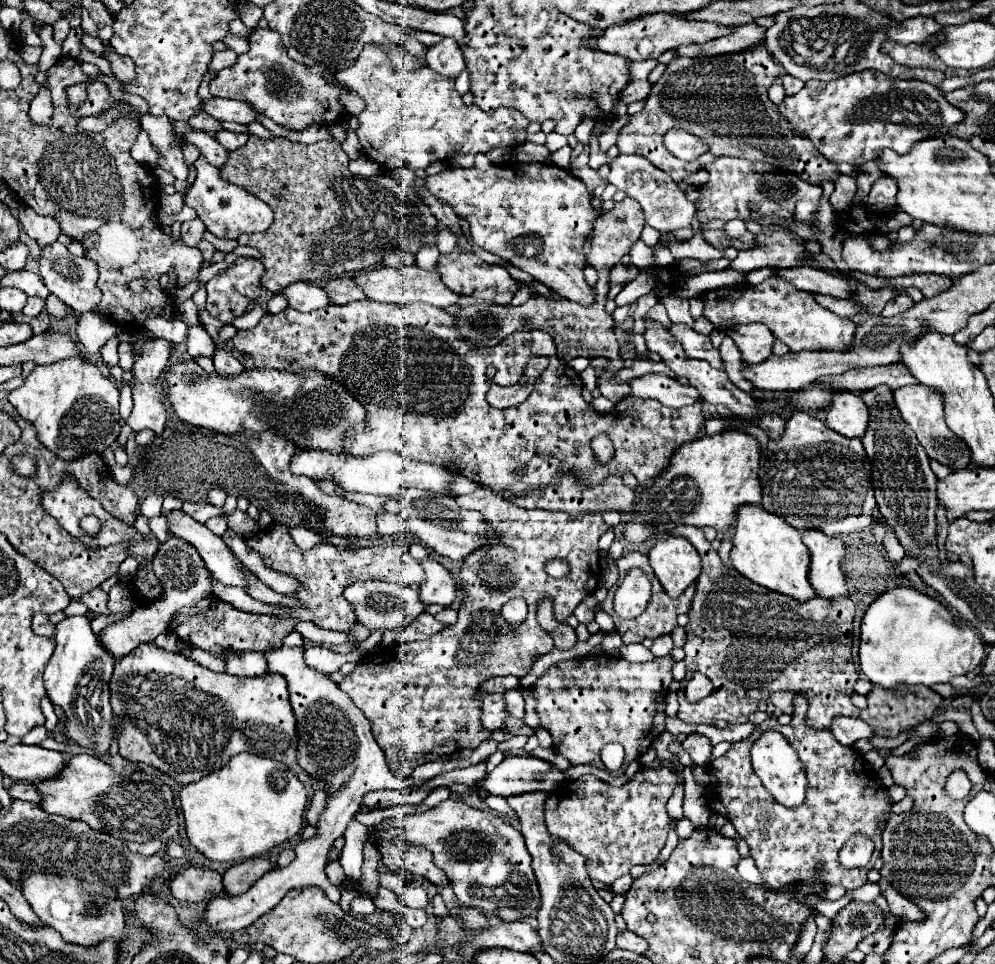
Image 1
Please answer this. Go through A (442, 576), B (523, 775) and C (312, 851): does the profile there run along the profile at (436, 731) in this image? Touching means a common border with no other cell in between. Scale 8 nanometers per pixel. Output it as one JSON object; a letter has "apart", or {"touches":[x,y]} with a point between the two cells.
{"A":{"touches":[458,581]},"B":"apart","C":{"touches":[372,733]}}

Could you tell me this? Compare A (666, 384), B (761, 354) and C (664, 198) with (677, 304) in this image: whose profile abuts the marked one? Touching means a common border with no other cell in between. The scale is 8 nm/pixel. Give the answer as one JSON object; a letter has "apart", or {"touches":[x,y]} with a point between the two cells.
{"A":"apart","B":"apart","C":"apart"}

